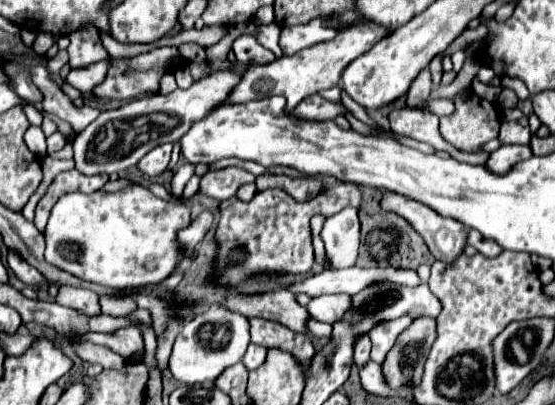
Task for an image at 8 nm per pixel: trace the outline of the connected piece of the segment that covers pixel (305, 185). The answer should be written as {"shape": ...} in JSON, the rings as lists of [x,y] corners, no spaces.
{"shape":[[[259,175],[255,179],[255,185],[257,185],[259,191],[271,189],[271,187],[285,189],[297,201],[307,201],[307,199],[315,197],[323,187],[321,183],[311,181],[311,179],[293,179],[293,177],[287,177],[287,175]]]}

